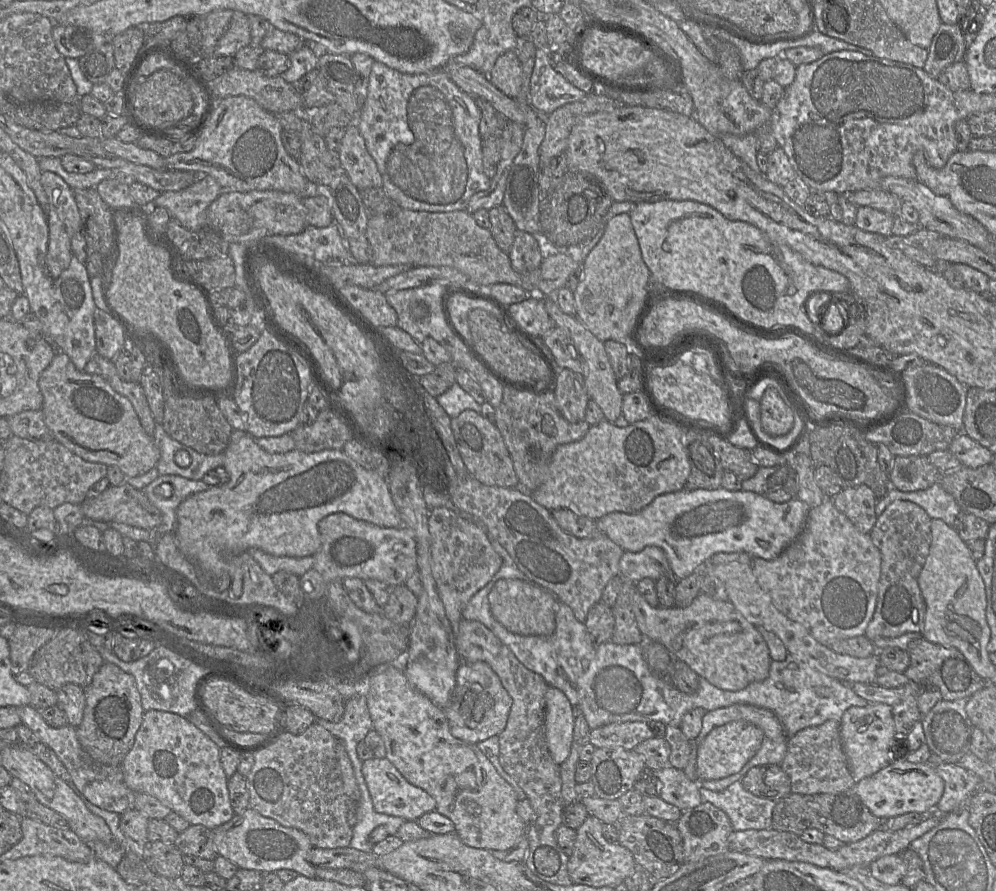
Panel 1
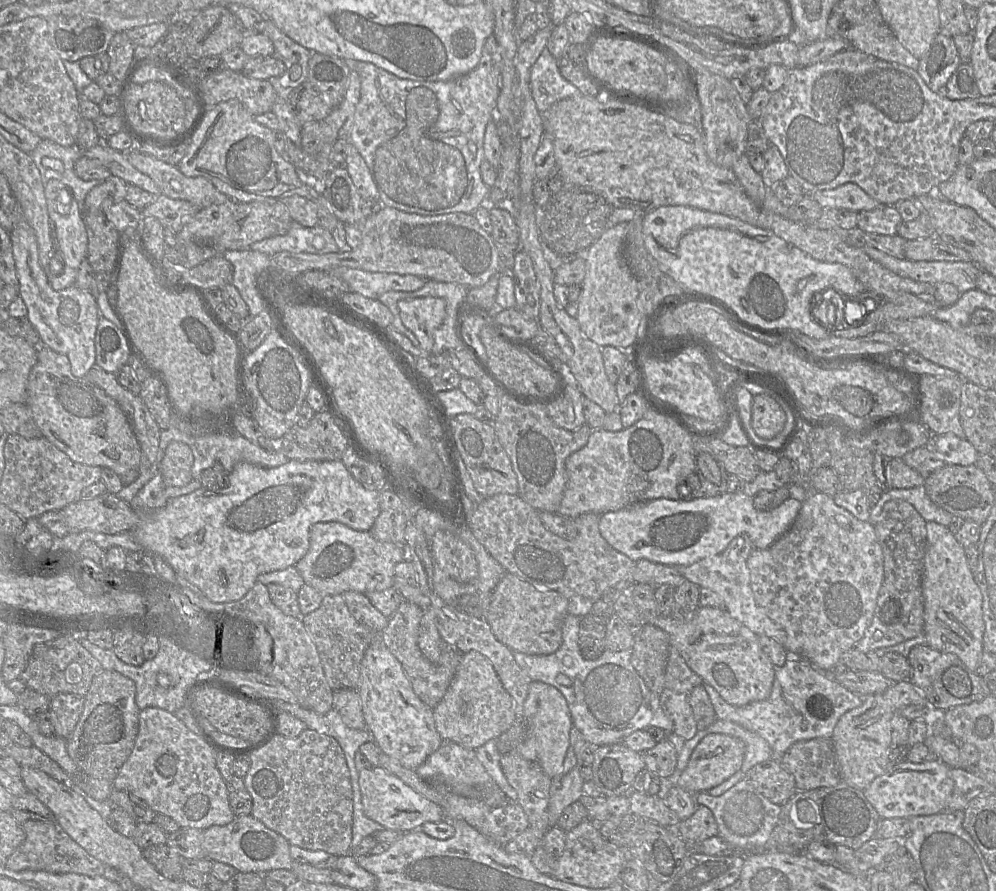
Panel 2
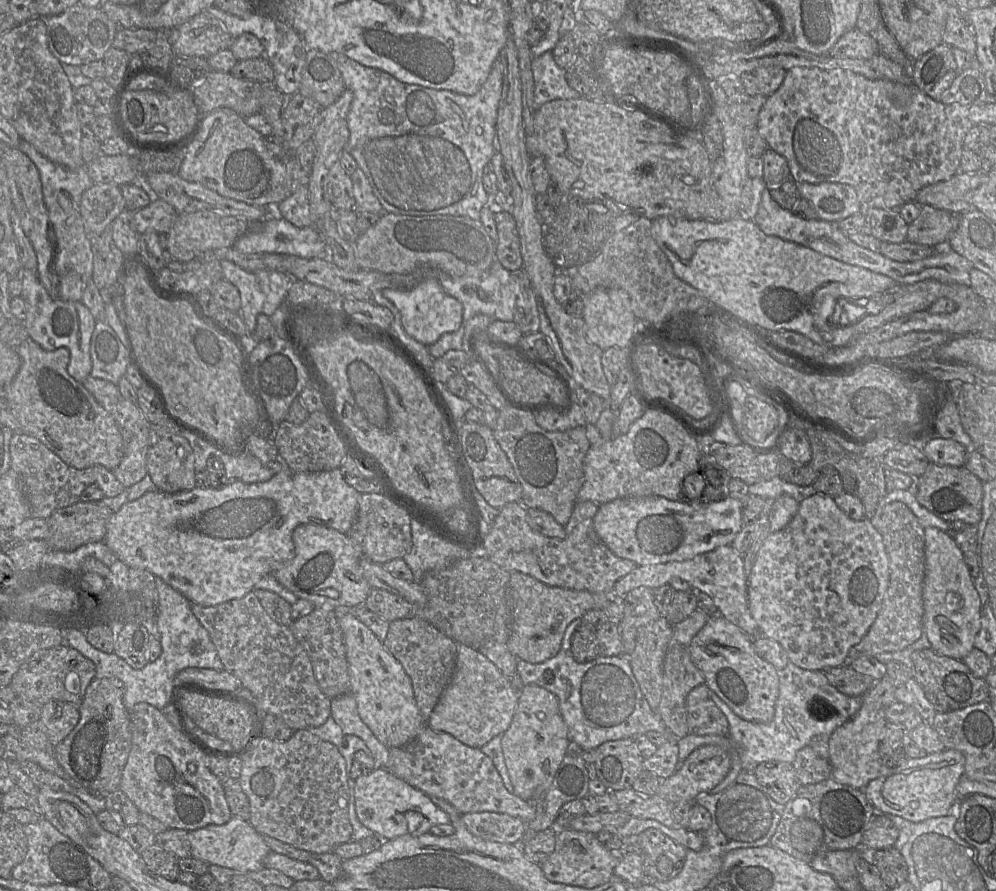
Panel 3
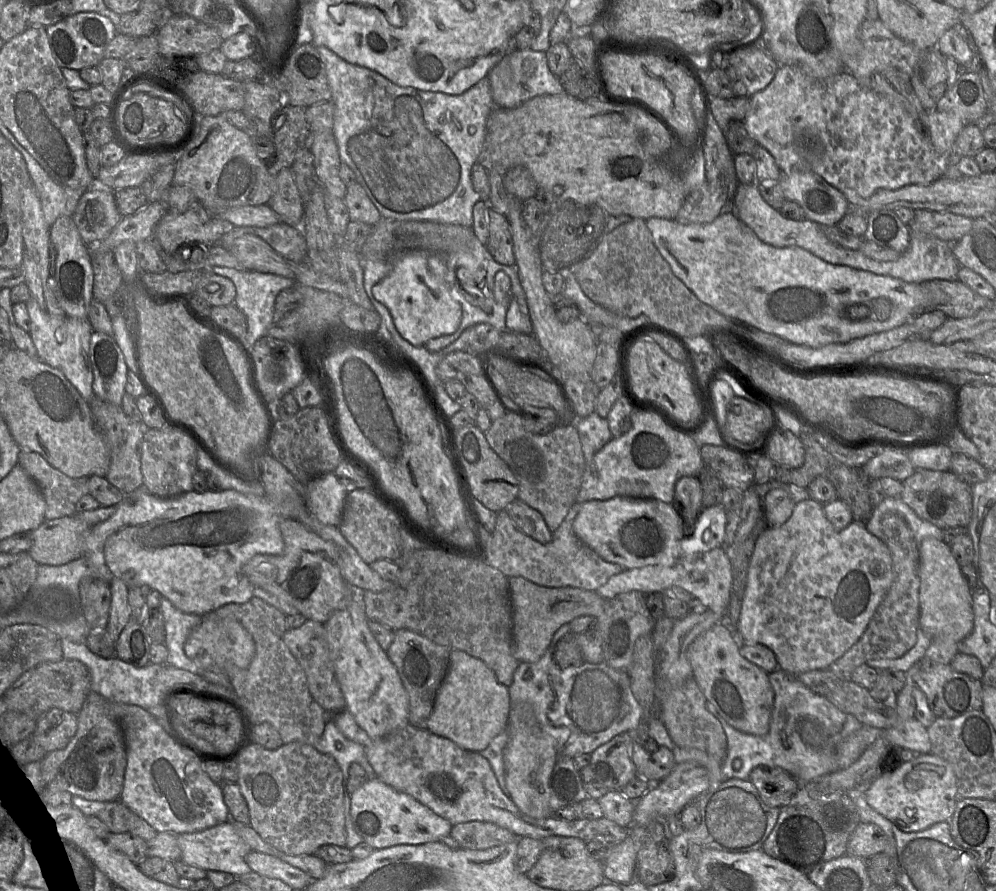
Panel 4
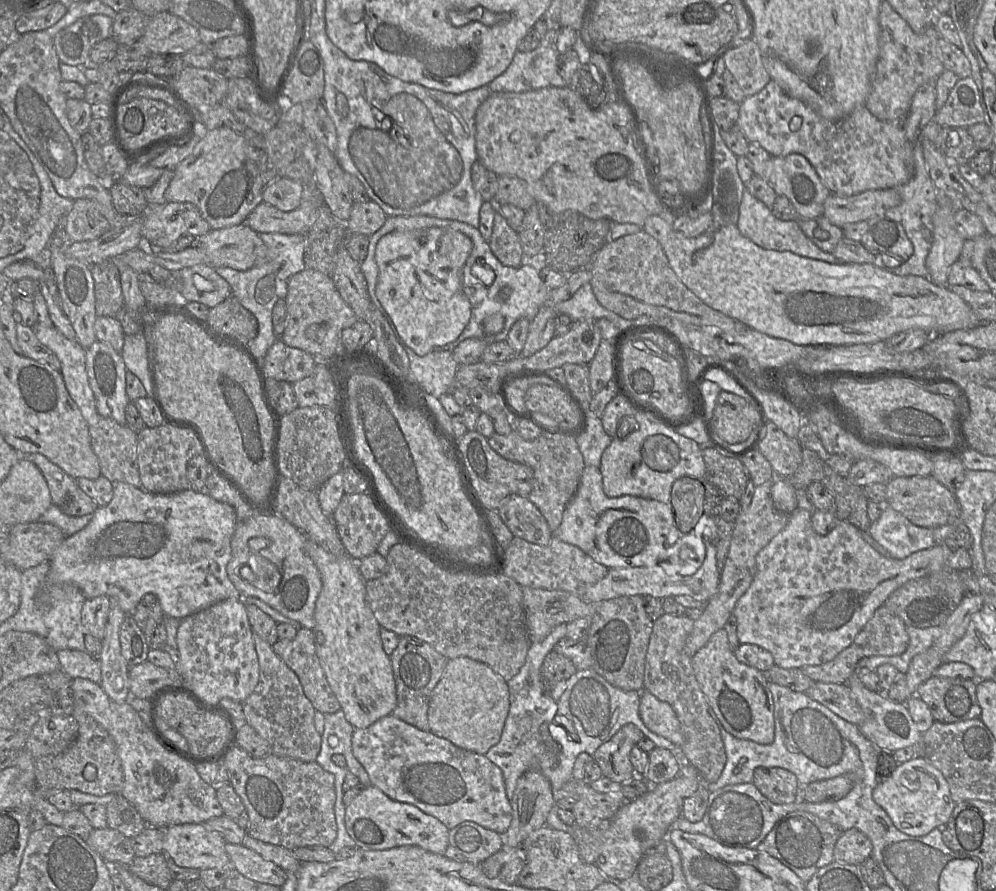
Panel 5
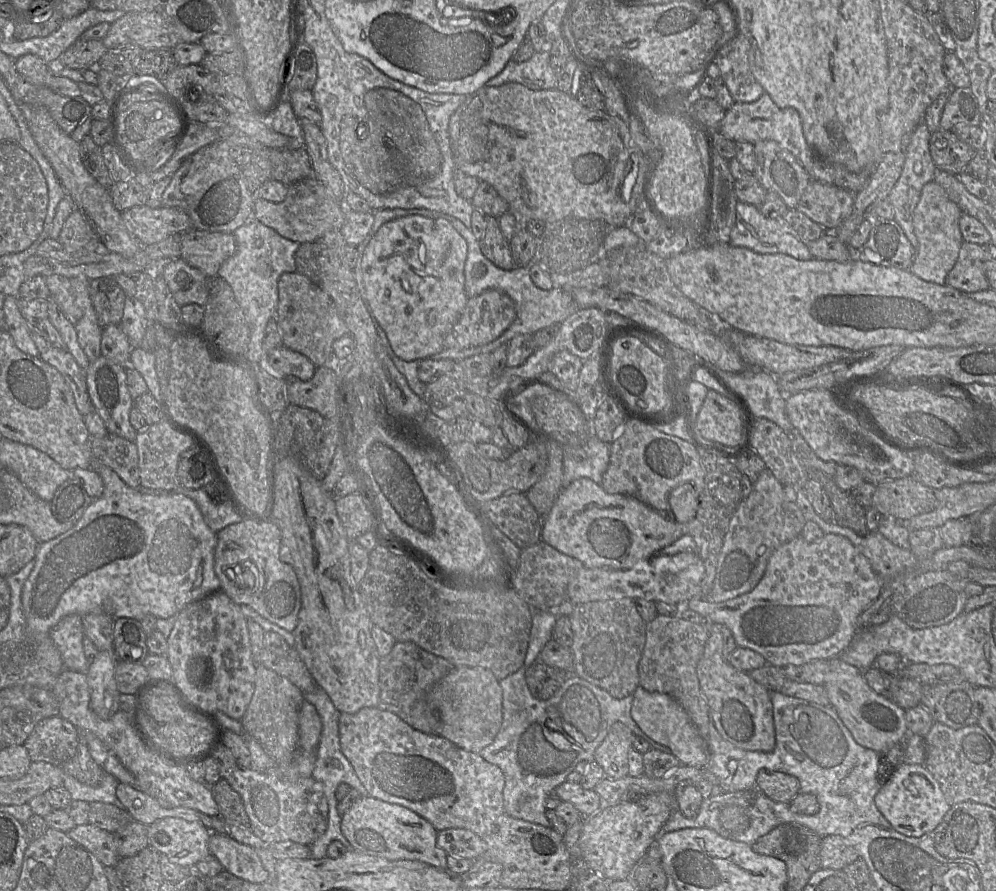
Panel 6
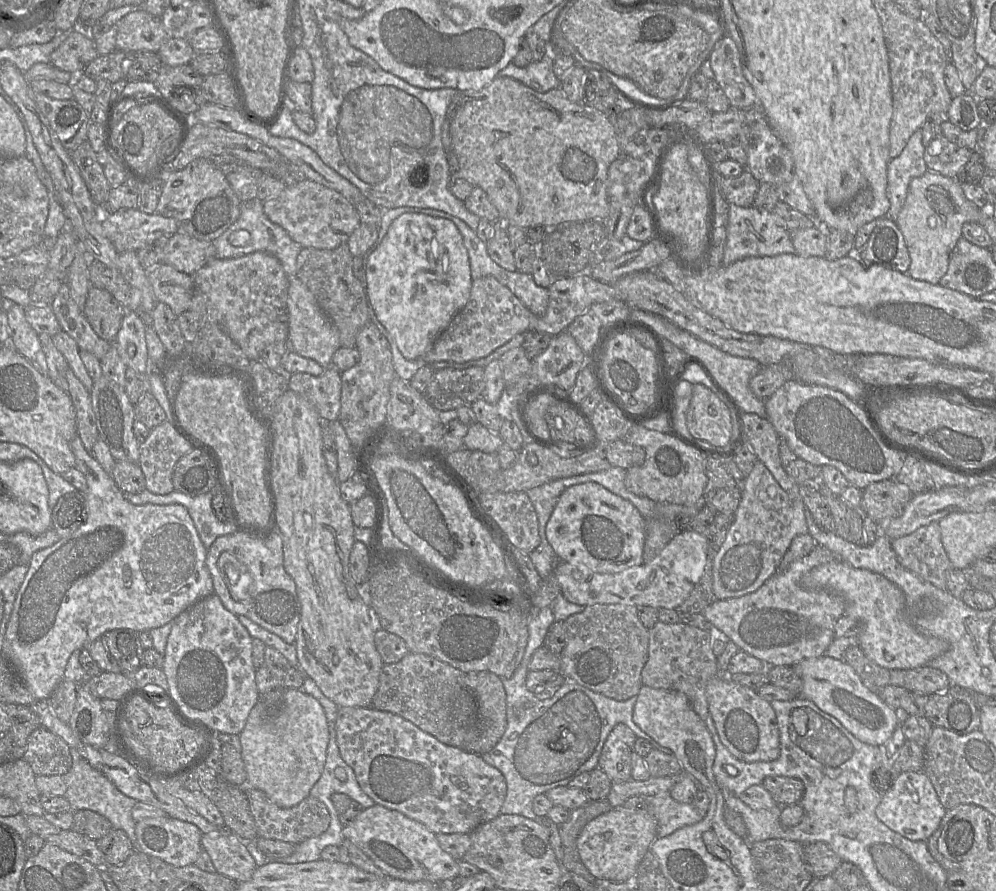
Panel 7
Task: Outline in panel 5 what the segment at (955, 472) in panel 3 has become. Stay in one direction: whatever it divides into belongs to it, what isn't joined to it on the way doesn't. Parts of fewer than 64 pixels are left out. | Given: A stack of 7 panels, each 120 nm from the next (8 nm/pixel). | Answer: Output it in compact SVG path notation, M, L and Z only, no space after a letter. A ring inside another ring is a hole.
M931 475L893 477L886 483L886 503L919 527L955 525L960 519L960 507L955 495Z

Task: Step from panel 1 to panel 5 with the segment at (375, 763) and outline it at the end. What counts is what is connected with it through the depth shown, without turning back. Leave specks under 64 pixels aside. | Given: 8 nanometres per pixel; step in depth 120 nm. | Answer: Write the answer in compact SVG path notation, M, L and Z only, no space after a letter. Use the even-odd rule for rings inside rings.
M374 785L366 787L346 807L345 826L357 847L368 850L386 850L413 845L444 855L449 846L450 829L441 821L412 804L391 799Z

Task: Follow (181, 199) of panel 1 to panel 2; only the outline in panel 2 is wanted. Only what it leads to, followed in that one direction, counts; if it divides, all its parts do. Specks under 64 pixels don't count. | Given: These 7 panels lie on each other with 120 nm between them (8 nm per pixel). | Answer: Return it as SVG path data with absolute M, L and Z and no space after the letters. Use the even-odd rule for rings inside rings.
M160 194L141 213L142 218L156 218L164 228L178 233L199 210L201 209L186 200L172 199Z

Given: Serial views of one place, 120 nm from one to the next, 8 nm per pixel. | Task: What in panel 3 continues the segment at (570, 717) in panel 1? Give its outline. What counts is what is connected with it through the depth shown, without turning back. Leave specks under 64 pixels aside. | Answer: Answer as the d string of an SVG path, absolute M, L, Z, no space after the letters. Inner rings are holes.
M536 684L523 686L512 722L501 736L501 749L513 794L522 800L535 802L551 785L568 744L568 728L556 695Z

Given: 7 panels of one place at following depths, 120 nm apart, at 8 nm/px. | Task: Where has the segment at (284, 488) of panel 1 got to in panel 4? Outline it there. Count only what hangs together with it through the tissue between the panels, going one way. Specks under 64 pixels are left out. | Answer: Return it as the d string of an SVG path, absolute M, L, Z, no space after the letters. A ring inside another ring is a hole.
M334 472L305 484L306 506L325 525L339 526L347 494L347 489ZM139 489L133 491L129 498L125 498L118 504L116 512L107 520L90 528L85 539L85 553L83 557L87 561L87 565L92 571L92 577L109 583L113 579L122 580L128 587L137 587L147 585L152 590L158 591L164 598L168 599L178 610L196 614L199 616L217 610L223 605L236 603L243 604L249 602L253 598L253 590L255 586L243 574L243 566L255 555L274 555L283 554L285 544L279 528L283 517L279 514L279 507L270 502L266 496L255 496L252 494L244 494L236 490L222 491L190 491L185 494L173 498L160 498L149 492L139 492Z

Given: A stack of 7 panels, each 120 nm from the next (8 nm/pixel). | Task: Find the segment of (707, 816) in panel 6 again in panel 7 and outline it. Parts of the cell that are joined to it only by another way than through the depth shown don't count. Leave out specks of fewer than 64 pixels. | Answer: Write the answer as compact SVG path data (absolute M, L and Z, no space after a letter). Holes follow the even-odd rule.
M670 792L645 798L658 823L658 837L669 836L676 830L696 824L704 818L693 804L677 802ZM732 794L725 796L725 805L742 816L748 830L747 841L749 843L768 839L785 839L806 845L806 840L809 839L809 835L805 831L801 831L806 828L804 824L798 827L784 827L781 824L781 806L772 809L753 810Z

